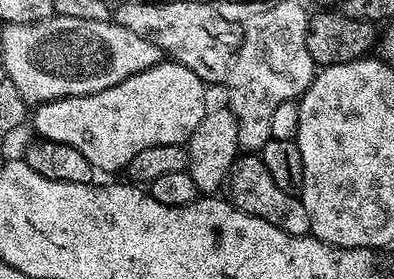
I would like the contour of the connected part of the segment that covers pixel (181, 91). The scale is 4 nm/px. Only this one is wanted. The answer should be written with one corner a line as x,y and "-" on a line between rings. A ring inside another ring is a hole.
164,59
159,65
130,75
130,79
122,79
122,83
106,91
37,104
34,109
35,136
45,141
64,143
66,147
74,147
74,151
82,151
82,155
90,159
93,170
105,169
108,173
116,173
120,169
121,172
127,170
129,163
148,147
184,145
189,141
210,109
210,104
204,98
204,90
206,84
194,71
173,59

